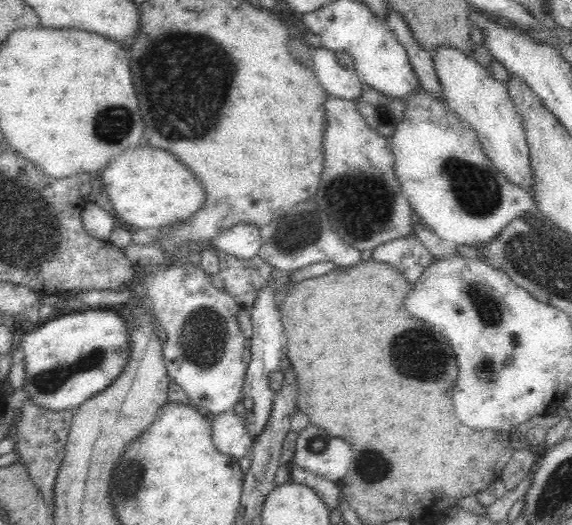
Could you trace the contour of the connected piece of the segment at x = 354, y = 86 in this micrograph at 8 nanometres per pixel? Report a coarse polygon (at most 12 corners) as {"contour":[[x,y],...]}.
{"contour":[[313,48],[316,79],[327,93],[356,101],[364,85],[334,52]]}

